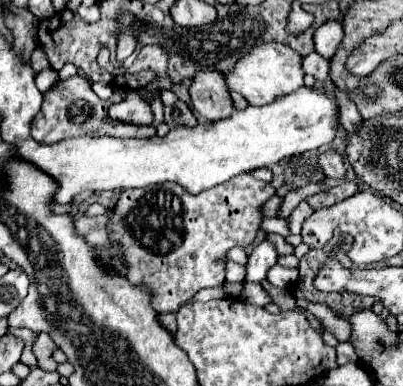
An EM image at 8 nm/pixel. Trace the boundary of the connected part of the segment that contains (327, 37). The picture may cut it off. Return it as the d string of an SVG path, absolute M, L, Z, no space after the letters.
M328 21L314 33L314 49L324 59L332 59L340 41L342 41L342 25L338 21Z

